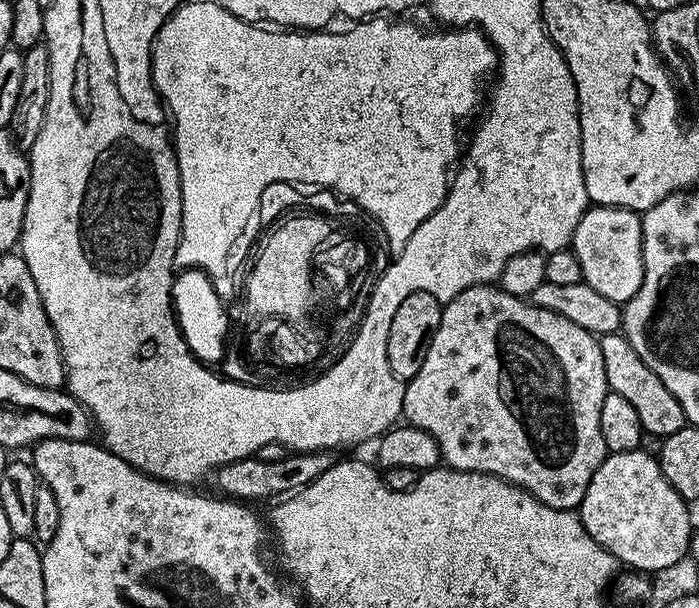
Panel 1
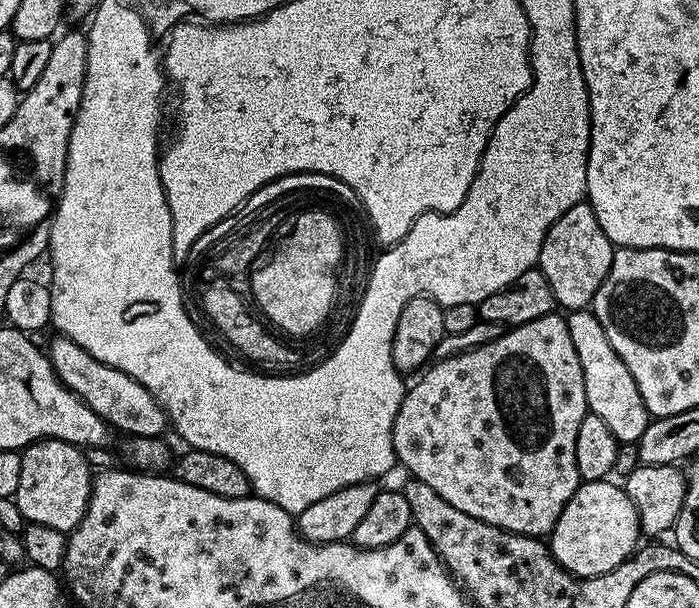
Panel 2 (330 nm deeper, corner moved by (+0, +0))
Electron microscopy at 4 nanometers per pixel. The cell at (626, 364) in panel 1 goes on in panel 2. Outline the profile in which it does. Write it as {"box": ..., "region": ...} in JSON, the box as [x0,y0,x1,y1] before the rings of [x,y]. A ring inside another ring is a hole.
{"box":[566,310,650,445],"region":[[[572,310],[567,313],[566,319],[570,342],[574,342],[578,363],[582,365],[582,382],[586,386],[589,413],[602,418],[602,422],[606,422],[606,427],[610,429],[610,434],[614,434],[621,445],[635,445],[645,433],[650,417],[646,402],[642,402],[642,394],[638,394],[638,382],[634,382],[634,374],[626,370],[626,362],[622,362],[614,346],[610,346],[610,338],[606,338],[606,330],[602,330],[602,322],[598,322],[593,312]]]}

